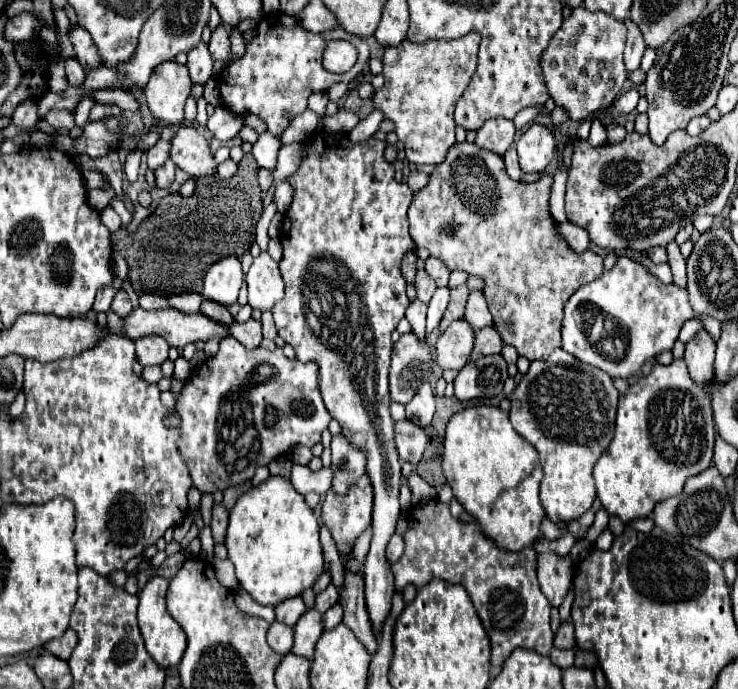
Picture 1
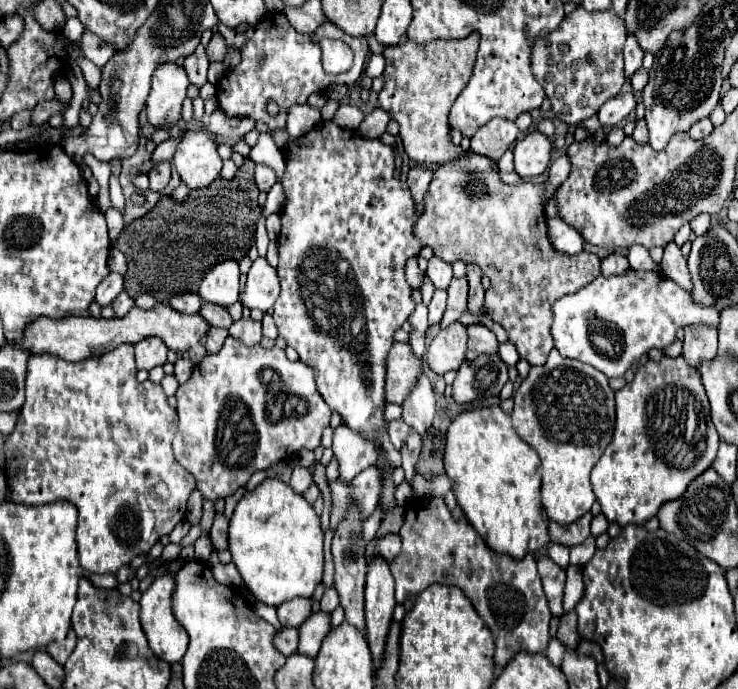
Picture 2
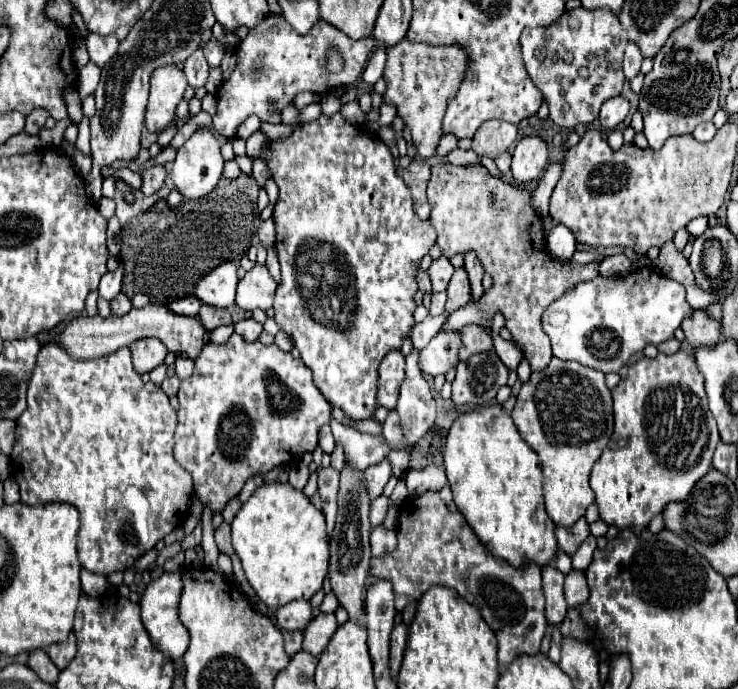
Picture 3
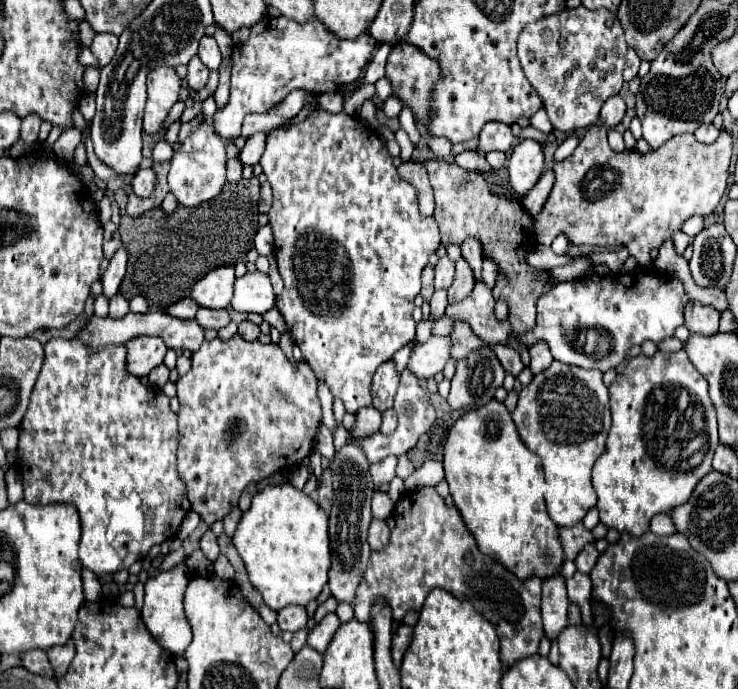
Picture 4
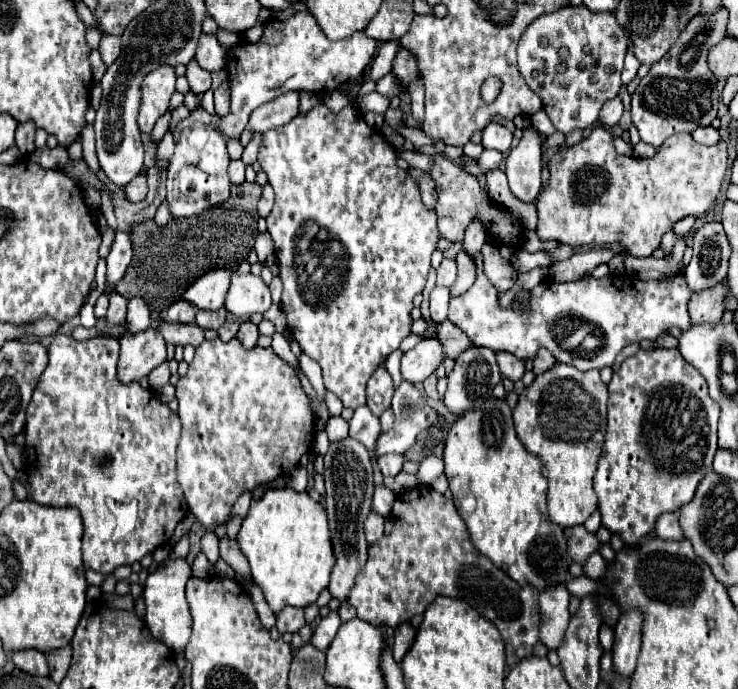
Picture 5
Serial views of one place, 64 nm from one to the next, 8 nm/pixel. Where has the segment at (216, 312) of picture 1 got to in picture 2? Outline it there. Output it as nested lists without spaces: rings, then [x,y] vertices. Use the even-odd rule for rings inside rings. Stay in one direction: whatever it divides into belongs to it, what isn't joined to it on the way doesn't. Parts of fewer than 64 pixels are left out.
[[[204,302],[200,308],[200,316],[210,324],[210,326],[222,326],[222,328],[230,328],[232,318],[228,314],[226,308],[218,306],[218,304],[208,304]]]

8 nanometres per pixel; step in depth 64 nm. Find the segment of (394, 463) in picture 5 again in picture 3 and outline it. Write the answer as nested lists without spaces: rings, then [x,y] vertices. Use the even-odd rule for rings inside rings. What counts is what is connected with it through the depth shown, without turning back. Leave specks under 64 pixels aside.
[[[382,460],[380,464],[374,464],[374,466],[366,468],[364,476],[366,476],[366,486],[368,486],[368,492],[370,492],[370,498],[374,500],[376,496],[382,494],[386,482],[390,480],[392,464],[388,460]]]

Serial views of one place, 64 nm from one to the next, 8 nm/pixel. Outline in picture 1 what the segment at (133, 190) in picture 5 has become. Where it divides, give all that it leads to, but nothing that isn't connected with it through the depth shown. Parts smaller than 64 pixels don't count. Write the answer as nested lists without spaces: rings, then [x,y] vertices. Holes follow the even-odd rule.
[[[166,160],[160,168],[154,170],[154,176],[156,176],[156,188],[168,188],[174,180],[174,162],[172,160]]]

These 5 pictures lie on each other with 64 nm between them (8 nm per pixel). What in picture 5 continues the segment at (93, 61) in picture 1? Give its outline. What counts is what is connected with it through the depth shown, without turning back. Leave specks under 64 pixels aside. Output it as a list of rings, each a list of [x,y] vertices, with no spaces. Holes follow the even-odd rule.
[[[104,34],[102,36],[102,44],[100,44],[100,54],[102,54],[102,60],[106,66],[110,66],[118,56],[120,56],[120,50],[122,50],[122,40],[118,36],[110,36],[110,34]]]

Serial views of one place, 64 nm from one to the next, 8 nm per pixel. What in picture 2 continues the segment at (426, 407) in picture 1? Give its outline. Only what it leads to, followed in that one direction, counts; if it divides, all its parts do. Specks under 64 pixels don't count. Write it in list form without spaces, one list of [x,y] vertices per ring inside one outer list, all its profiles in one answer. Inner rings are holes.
[[[418,374],[416,386],[410,390],[410,394],[404,398],[402,404],[404,404],[404,412],[402,412],[404,422],[418,434],[424,434],[432,426],[436,414],[434,390],[426,374]]]

